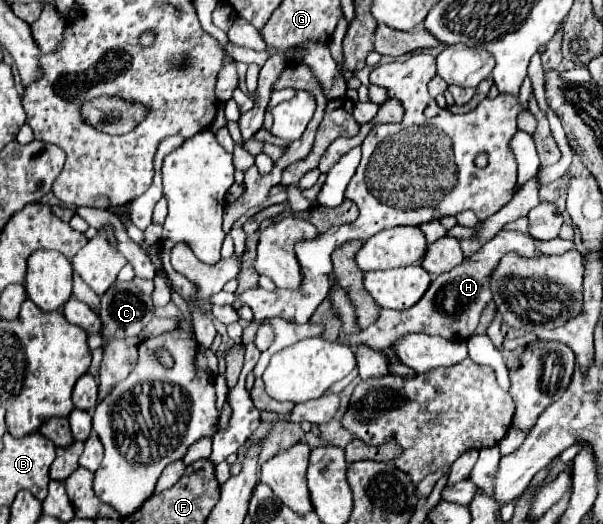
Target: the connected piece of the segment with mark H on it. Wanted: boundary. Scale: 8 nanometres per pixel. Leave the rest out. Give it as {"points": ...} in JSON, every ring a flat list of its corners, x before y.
{"points":[[500,231,492,241,488,241,486,245,482,245,482,249,476,251,472,257,468,257,464,263,460,263,458,267,454,267,454,269,448,271,448,273,438,275,438,277,430,283,426,295,424,295,414,307,410,307,410,309,406,309,406,311,382,309,382,311,380,311,380,317,378,317,378,321,376,321,374,325,362,329,358,335,350,335,350,337,340,335,340,337,344,339,344,343,350,343,350,345,366,343,366,345,370,345,370,347,374,347,374,349,380,349,380,351,390,351,390,347,392,347,400,337,410,335,410,333,440,335,440,337,450,339,450,341,468,341,470,337,474,337,474,331,476,331,476,327,478,327,478,323,480,323,482,311,484,311,486,305,492,301,492,291,490,291,492,271,498,267,500,259,502,259,504,255,508,255,508,253,516,253,516,255,520,255,520,257,534,257,534,255,536,255,536,249,534,249,532,237,530,237,530,235,522,235,520,231]]}

